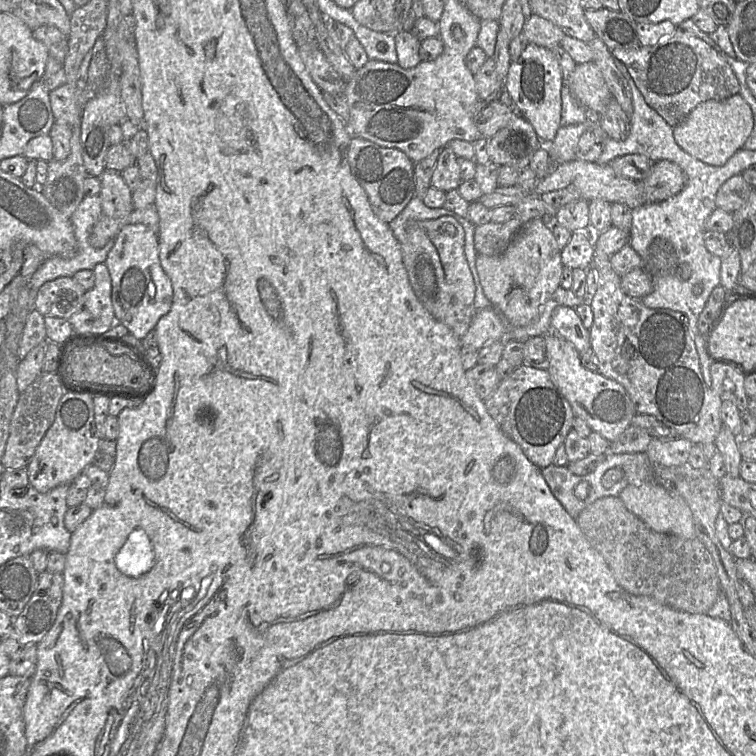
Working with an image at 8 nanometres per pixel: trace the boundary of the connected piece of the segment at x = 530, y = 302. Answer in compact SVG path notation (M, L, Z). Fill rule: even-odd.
M533 218L522 226L502 254L494 257L476 254L476 270L485 296L498 308L504 320L509 325L524 327L560 287L561 249L550 225L544 224L540 218Z

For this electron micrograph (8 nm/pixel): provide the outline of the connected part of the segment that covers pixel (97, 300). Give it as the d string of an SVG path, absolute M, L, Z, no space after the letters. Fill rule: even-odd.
M105 263L97 264L93 270L95 275L94 287L85 293L85 305L94 317L99 318L111 328L116 324L112 305L112 281Z

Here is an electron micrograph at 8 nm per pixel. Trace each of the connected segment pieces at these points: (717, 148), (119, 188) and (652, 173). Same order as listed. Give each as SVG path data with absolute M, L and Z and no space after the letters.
M739 94L723 100L707 100L698 104L677 126L673 127L676 143L700 161L714 166L724 165L744 143L754 127L751 106Z
M105 170L99 178L102 209L89 238L94 248L102 248L109 240L115 239L120 230L129 224L130 214L134 210L132 191L120 172Z
M654 162L645 178L640 180L648 202L661 202L679 193L686 184L684 171L674 162Z

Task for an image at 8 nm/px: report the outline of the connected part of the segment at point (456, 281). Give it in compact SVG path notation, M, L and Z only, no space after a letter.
M449 216L409 220L405 225L405 242L399 243L416 298L433 318L447 325L460 338L471 323L475 299L475 284L464 255L462 226Z

